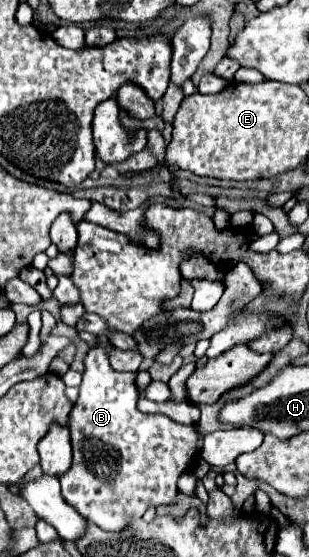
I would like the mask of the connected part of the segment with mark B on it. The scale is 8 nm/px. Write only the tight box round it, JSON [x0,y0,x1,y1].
[59,335,195,531]

